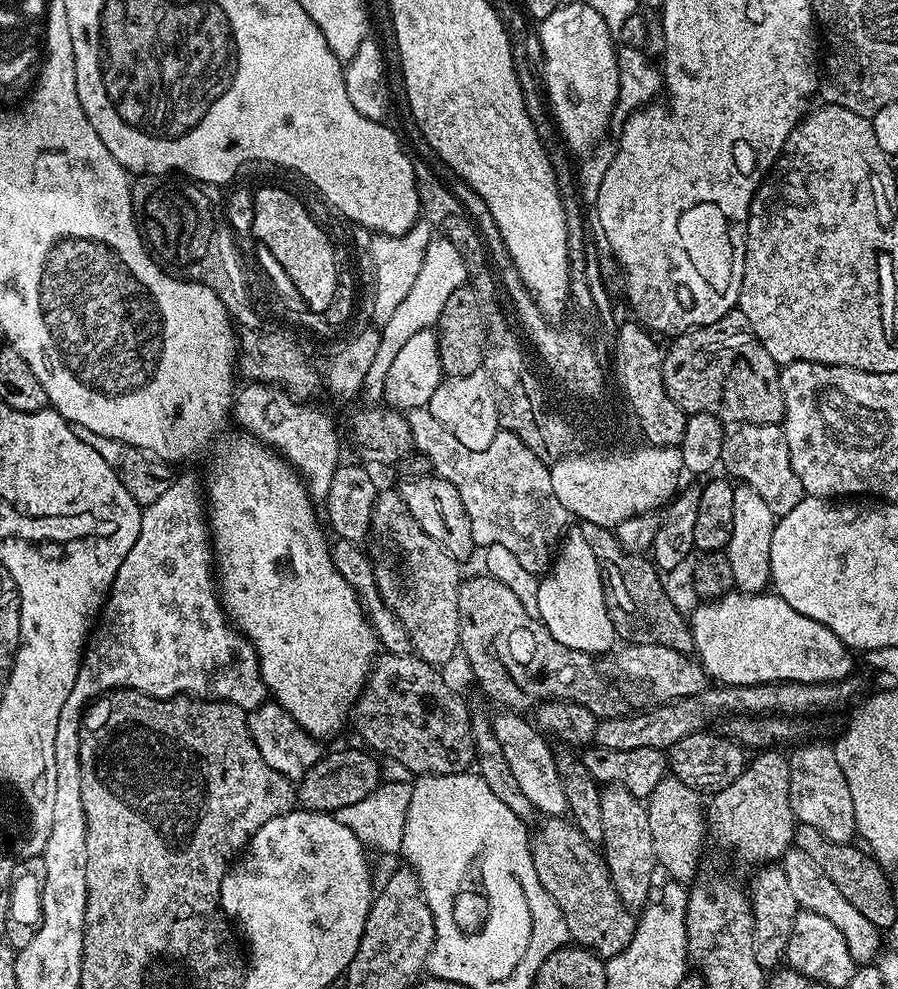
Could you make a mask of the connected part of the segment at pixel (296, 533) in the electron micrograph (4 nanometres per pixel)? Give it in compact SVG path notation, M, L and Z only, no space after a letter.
M243 439L233 446L232 453L221 464L213 466L212 473L208 476L208 484L206 480L206 519L214 553L214 579L218 585L220 605L224 607L224 613L228 615L236 631L241 632L254 646L260 663L260 673L271 699L285 708L290 718L294 718L294 722L298 722L298 726L302 726L302 730L306 730L311 736L332 736L335 732L343 730L344 720L346 724L356 700L364 691L364 684L368 681L368 674L372 671L373 663L378 656L376 633L369 617L364 617L364 608L360 605L362 600L356 589L346 582L346 578L342 578L342 574L334 566L330 540L324 537L323 530L319 528L320 522L322 524L321 517L316 517L316 512L312 509L313 497L300 473L291 467L283 456L261 444L259 440Z

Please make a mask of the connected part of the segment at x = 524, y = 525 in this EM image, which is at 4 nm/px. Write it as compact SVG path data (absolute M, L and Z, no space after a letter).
M411 408L406 417L413 436L413 447L430 458L432 472L450 482L456 490L467 517L470 518L471 534L477 547L500 545L509 550L530 573L543 575L551 567L561 538L570 522L569 512L555 495L550 468L534 454L517 435L500 429L486 450L469 450L446 429L446 426L430 414L428 408Z

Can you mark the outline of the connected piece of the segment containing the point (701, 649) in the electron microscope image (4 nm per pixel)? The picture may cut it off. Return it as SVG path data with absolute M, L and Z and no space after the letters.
M732 590L698 605L688 618L693 649L706 674L723 685L827 684L853 675L851 649L828 627L798 614L774 592Z

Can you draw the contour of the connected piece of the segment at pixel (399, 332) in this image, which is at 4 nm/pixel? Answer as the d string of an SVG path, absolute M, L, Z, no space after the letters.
M434 236L426 248L422 267L418 270L418 275L414 278L414 284L406 294L405 300L394 310L390 318L383 321L379 329L379 345L377 353L374 354L374 363L370 365L369 373L363 378L360 391L360 399L362 398L360 402L363 407L376 408L383 403L385 378L389 374L395 355L406 346L410 338L414 338L414 335L435 327L446 299L450 298L454 290L463 287L467 280L468 271L462 254L459 254L454 244L448 239L443 236Z

